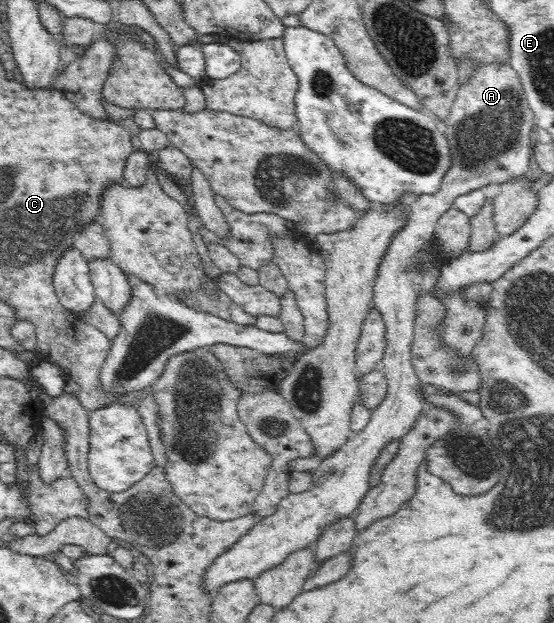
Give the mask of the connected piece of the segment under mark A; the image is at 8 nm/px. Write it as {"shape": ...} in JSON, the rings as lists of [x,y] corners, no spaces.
{"shape":[[[488,62],[479,65],[471,78],[457,88],[455,102],[450,110],[450,115],[442,122],[441,127],[450,145],[452,164],[443,178],[436,193],[418,196],[407,208],[407,221],[403,228],[395,233],[395,238],[389,244],[387,252],[379,264],[377,280],[374,290],[373,306],[382,315],[386,324],[386,347],[384,348],[383,360],[378,364],[378,369],[384,372],[388,382],[388,391],[383,402],[372,412],[372,419],[364,428],[363,432],[354,434],[332,457],[321,461],[312,470],[315,484],[306,492],[300,494],[291,493],[280,500],[276,513],[265,517],[259,525],[251,528],[231,548],[221,553],[205,574],[205,592],[211,596],[217,595],[219,588],[227,583],[243,582],[255,579],[260,573],[265,572],[281,564],[289,554],[301,548],[312,546],[322,535],[323,530],[331,528],[338,520],[355,514],[363,497],[372,487],[369,484],[370,470],[380,455],[380,450],[389,442],[401,439],[409,433],[418,416],[426,409],[428,403],[424,396],[423,383],[415,376],[415,369],[411,364],[411,341],[414,340],[414,320],[416,317],[416,303],[418,297],[436,285],[440,279],[441,268],[446,261],[437,258],[427,259],[421,270],[416,270],[416,254],[425,250],[435,241],[434,232],[440,217],[449,209],[454,208],[454,200],[458,196],[470,193],[474,190],[493,190],[494,186],[512,181],[513,178],[529,178],[531,173],[530,160],[534,143],[534,134],[537,131],[534,124],[533,111],[527,105],[524,88],[509,63]]]}

